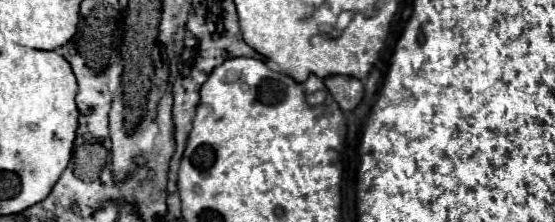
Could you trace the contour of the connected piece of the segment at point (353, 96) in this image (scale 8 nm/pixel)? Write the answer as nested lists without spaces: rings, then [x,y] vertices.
[[[327,76],[323,82],[325,82],[327,90],[331,92],[331,96],[337,100],[337,104],[341,106],[341,110],[345,110],[345,112],[355,110],[355,106],[363,98],[363,84],[357,78]]]

